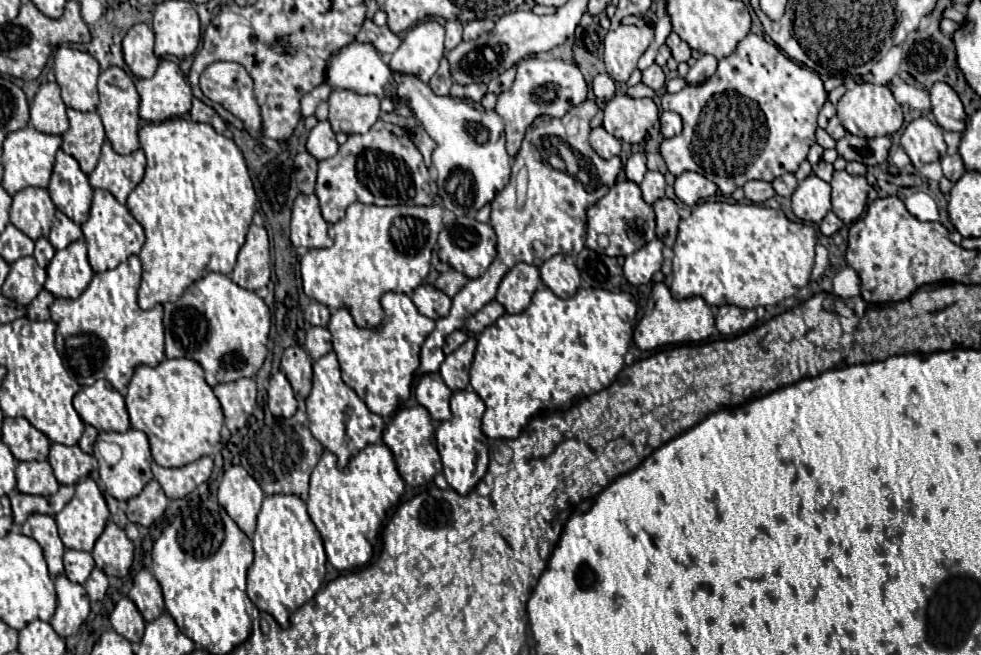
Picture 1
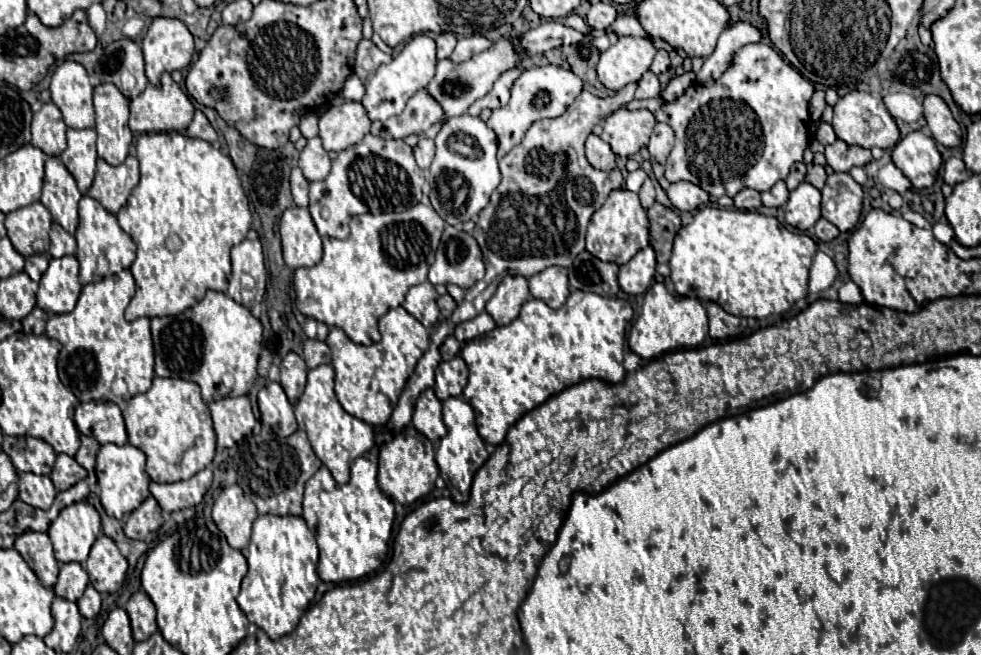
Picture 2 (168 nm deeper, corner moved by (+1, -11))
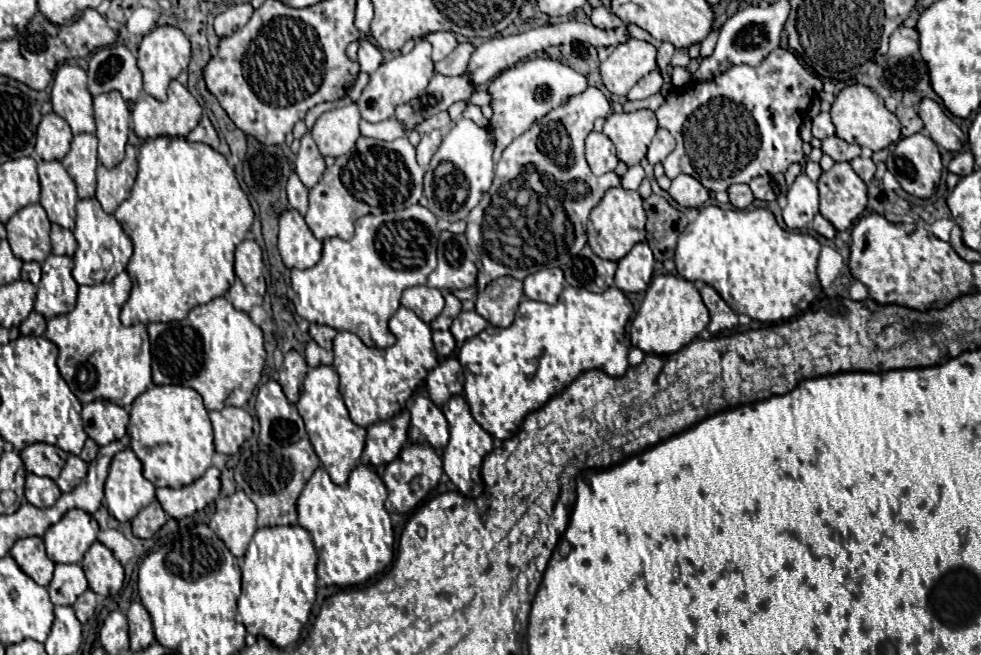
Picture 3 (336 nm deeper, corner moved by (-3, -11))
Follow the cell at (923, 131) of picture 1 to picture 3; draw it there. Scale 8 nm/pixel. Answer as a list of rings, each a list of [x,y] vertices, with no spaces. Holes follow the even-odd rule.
[[[916,133],[916,135],[900,139],[894,145],[894,151],[890,151],[890,155],[886,159],[886,167],[888,167],[888,171],[894,173],[896,181],[900,183],[900,187],[908,195],[928,199],[930,195],[934,195],[934,191],[936,191],[936,187],[940,183],[942,159],[940,159],[938,147],[936,147],[936,143],[932,139],[928,135],[924,135],[924,133]]]

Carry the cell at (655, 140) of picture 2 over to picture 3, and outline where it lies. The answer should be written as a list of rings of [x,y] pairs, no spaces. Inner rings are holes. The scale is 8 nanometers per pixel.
[[[658,129],[656,135],[654,135],[654,139],[652,139],[652,145],[650,145],[650,149],[648,149],[648,161],[650,161],[652,165],[662,163],[662,161],[672,153],[674,145],[676,145],[676,143],[674,143],[672,135],[670,135],[668,131],[664,131],[664,129]]]

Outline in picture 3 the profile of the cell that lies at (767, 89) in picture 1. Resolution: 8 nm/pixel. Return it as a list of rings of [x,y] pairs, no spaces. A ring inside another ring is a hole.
[[[786,49],[772,51],[760,67],[736,65],[714,77],[712,81],[692,81],[682,89],[674,89],[656,111],[658,125],[668,129],[676,139],[676,149],[664,159],[664,169],[670,179],[680,173],[692,175],[708,191],[726,191],[732,183],[750,183],[758,175],[784,173],[788,165],[804,159],[798,127],[812,99],[822,91],[822,81],[808,73],[796,55]]]

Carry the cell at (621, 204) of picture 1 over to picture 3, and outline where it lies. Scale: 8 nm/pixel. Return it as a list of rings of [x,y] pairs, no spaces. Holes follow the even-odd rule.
[[[612,187],[606,191],[604,199],[590,211],[588,245],[598,257],[620,261],[636,243],[646,241],[644,223],[646,223],[646,215],[644,215],[644,207],[638,191]]]

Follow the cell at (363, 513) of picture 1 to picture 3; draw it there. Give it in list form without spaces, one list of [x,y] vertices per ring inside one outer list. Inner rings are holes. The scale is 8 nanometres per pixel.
[[[360,463],[350,473],[344,487],[334,485],[322,467],[314,471],[296,501],[296,509],[298,525],[312,535],[318,553],[316,573],[319,587],[350,587],[366,583],[393,562],[398,548],[395,544],[399,545],[399,542],[395,543],[391,516],[400,513],[388,513],[384,509],[384,501],[384,480],[368,465]]]

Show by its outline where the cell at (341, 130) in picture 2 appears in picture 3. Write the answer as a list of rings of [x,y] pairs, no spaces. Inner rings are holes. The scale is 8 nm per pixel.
[[[350,103],[328,113],[322,113],[312,127],[312,139],[318,151],[326,157],[340,157],[354,149],[360,137],[358,105]]]

